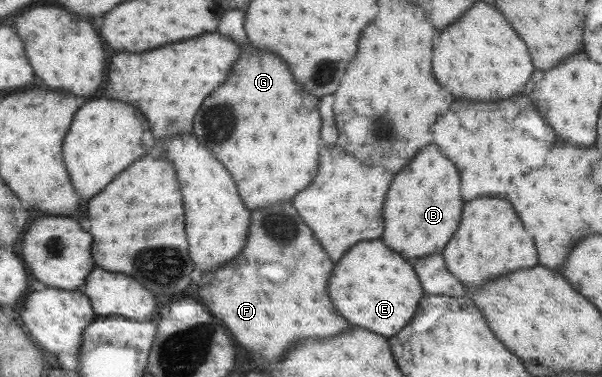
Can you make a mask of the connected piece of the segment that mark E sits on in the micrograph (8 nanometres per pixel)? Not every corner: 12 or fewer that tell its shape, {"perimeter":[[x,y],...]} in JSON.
{"perimeter":[[380,240],[334,268],[330,296],[350,324],[388,338],[424,292]]}

